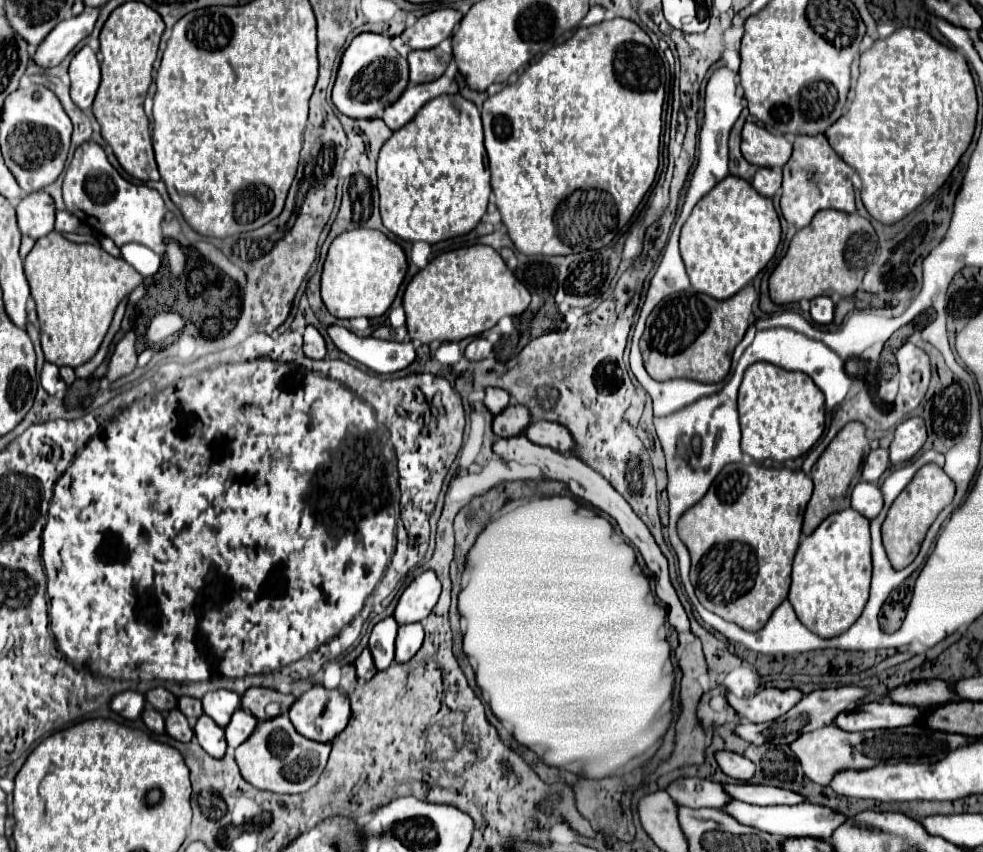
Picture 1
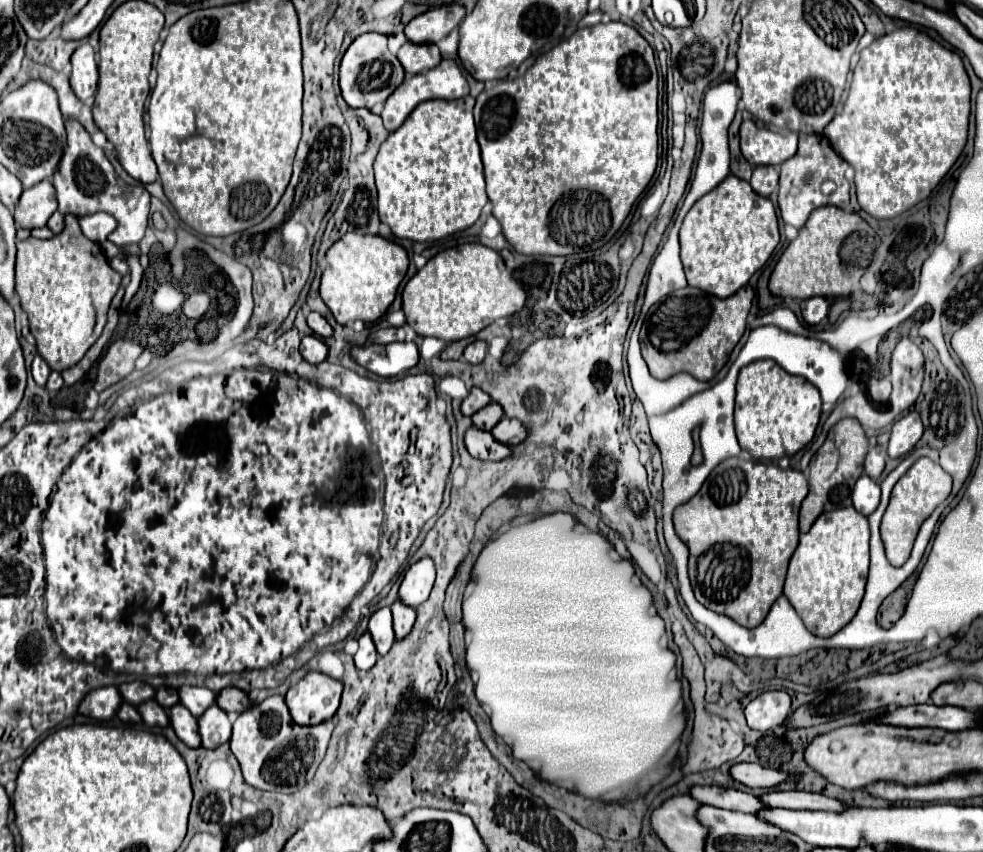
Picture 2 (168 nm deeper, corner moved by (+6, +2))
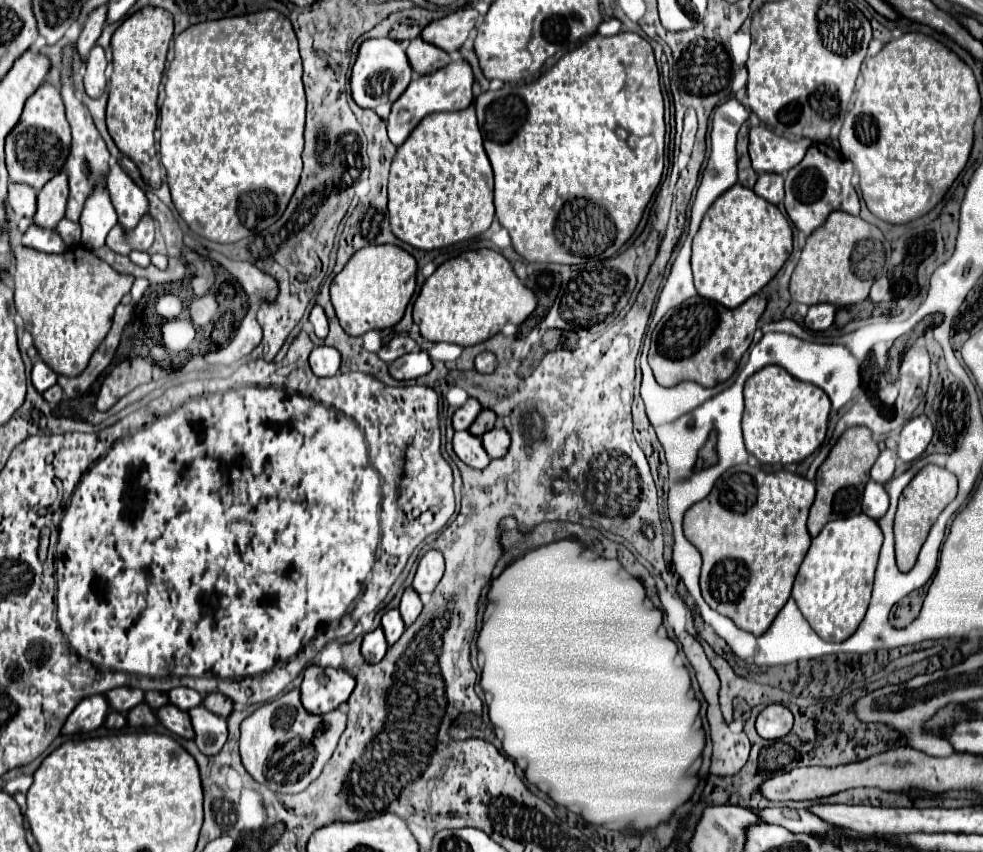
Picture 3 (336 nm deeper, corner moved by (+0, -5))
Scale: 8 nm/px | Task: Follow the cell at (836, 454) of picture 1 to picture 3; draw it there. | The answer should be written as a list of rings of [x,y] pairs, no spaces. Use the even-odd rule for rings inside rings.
[[[851,427],[847,429],[841,439],[831,449],[825,463],[819,467],[815,485],[817,485],[817,497],[809,513],[809,533],[811,537],[817,537],[819,531],[833,519],[845,519],[851,515],[861,513],[861,499],[863,489],[869,481],[869,469],[879,455],[879,447],[871,437],[871,431],[867,427]]]

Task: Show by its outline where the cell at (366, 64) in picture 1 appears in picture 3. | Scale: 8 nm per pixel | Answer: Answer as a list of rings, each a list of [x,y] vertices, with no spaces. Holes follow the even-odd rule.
[[[367,39],[361,43],[357,53],[357,61],[351,75],[351,91],[353,99],[363,109],[375,109],[381,103],[397,101],[411,81],[411,65],[401,49],[401,45],[393,39]]]

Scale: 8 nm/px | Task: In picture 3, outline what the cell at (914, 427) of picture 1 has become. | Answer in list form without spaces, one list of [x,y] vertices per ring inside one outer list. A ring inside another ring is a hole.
[[[927,415],[913,417],[901,431],[899,457],[905,463],[911,463],[913,459],[917,459],[927,449],[931,437],[933,437],[933,425],[927,419]]]

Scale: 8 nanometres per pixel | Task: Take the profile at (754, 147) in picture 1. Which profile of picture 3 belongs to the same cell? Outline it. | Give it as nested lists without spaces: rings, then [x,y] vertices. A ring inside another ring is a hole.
[[[751,127],[751,143],[749,155],[753,169],[757,171],[758,179],[761,173],[777,173],[783,177],[783,198],[785,195],[784,182],[789,169],[793,169],[811,147],[811,139],[801,137],[795,140],[795,135],[783,133],[777,135],[765,127]]]

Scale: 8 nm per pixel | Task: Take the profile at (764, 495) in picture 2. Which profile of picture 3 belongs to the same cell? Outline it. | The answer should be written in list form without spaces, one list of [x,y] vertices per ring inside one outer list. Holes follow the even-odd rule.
[[[747,463],[727,469],[715,483],[713,491],[685,513],[683,531],[685,537],[695,543],[703,555],[701,571],[701,593],[703,599],[725,617],[753,633],[763,635],[777,613],[783,609],[791,597],[793,581],[799,571],[799,565],[809,551],[811,535],[807,531],[807,515],[816,495],[814,481],[809,481],[791,471],[767,473],[761,467],[749,467]]]

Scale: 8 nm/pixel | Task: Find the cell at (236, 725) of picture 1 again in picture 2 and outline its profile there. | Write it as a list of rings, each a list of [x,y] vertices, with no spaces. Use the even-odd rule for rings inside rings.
[[[217,704],[199,718],[199,734],[205,748],[217,748],[231,740],[231,720]]]

